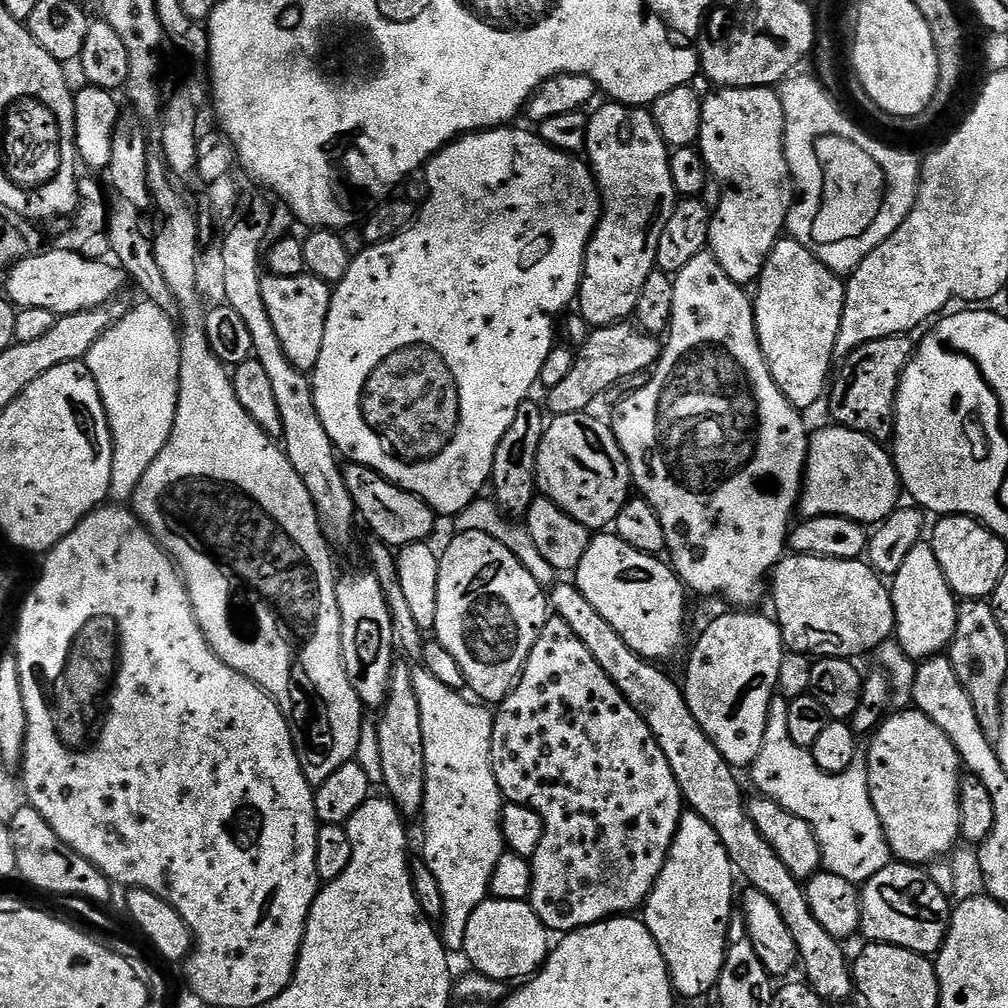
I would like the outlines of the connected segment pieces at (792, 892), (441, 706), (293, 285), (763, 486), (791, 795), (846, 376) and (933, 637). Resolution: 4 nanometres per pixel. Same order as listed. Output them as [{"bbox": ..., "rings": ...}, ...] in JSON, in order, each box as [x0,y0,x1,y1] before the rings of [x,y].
[{"bbox":[550,582,854,1005],"rings":[[[557,582],[550,588],[550,608],[555,616],[562,618],[574,634],[578,634],[582,646],[590,650],[594,662],[602,666],[606,678],[618,686],[622,698],[634,706],[638,718],[650,726],[650,734],[662,746],[662,754],[666,754],[666,762],[670,762],[670,770],[674,770],[674,778],[678,778],[678,786],[684,795],[684,803],[693,812],[697,812],[710,826],[714,826],[714,834],[726,846],[726,854],[732,859],[732,867],[749,881],[751,887],[757,888],[774,906],[778,906],[778,914],[782,914],[782,922],[786,922],[790,934],[794,934],[796,954],[799,963],[804,964],[804,976],[809,988],[818,994],[825,1005],[840,1004],[854,996],[854,981],[850,956],[844,953],[845,945],[834,939],[830,930],[822,927],[822,922],[814,918],[810,910],[808,893],[805,885],[786,870],[782,858],[774,854],[774,846],[762,838],[758,826],[748,813],[746,796],[740,793],[740,784],[736,781],[737,773],[731,764],[718,754],[718,746],[710,742],[710,738],[698,726],[698,718],[690,714],[690,706],[684,697],[684,689],[676,684],[663,672],[659,663],[642,658],[618,635],[618,630],[590,606],[586,594],[577,588],[575,583]]]},{"bbox":[412,666,506,954],"rings":[[[423,666],[413,667],[412,677],[414,678],[414,694],[418,694],[418,710],[422,710],[422,746],[426,746],[426,794],[424,795],[424,811],[422,813],[422,821],[424,820],[424,856],[422,856],[422,862],[426,866],[430,866],[430,874],[434,874],[434,879],[438,881],[438,887],[442,890],[444,918],[438,924],[440,938],[444,941],[444,946],[449,953],[456,954],[457,952],[457,954],[460,954],[464,951],[466,922],[470,922],[470,914],[474,914],[474,910],[478,910],[480,903],[489,899],[494,868],[498,866],[498,862],[504,857],[506,851],[504,835],[500,829],[500,812],[504,809],[506,801],[500,795],[500,787],[494,778],[494,770],[492,769],[492,721],[494,716],[487,707],[473,702],[467,695],[455,692],[453,688],[446,686],[446,682],[438,682],[438,678],[434,678],[434,674],[430,674]]]},{"bbox":[262,274,332,373],"rings":[[[264,274],[262,275],[262,299],[266,301],[266,311],[270,314],[270,322],[274,322],[278,342],[282,342],[282,350],[286,350],[286,358],[290,358],[290,362],[294,362],[294,366],[299,372],[311,373],[318,362],[318,354],[322,354],[322,337],[326,335],[326,318],[330,314],[332,288],[317,276],[305,274],[294,278],[282,278]]]},{"bbox":[610,250,810,610],"rings":[[[705,250],[690,258],[686,266],[674,276],[674,314],[672,324],[668,327],[666,339],[662,344],[660,359],[651,369],[648,381],[637,392],[629,391],[616,404],[616,413],[610,419],[612,433],[616,436],[618,446],[626,458],[628,468],[632,472],[632,483],[635,491],[658,514],[658,522],[662,522],[662,530],[666,530],[666,556],[681,584],[689,593],[697,592],[700,596],[721,596],[729,600],[729,605],[740,610],[748,610],[766,596],[766,581],[770,573],[786,555],[786,545],[790,540],[790,525],[793,523],[792,512],[797,511],[800,502],[800,490],[804,487],[804,468],[808,464],[808,441],[810,428],[804,425],[801,409],[795,408],[778,390],[770,370],[766,366],[766,358],[760,349],[756,333],[756,314],[754,300],[748,296],[743,287],[732,281],[730,274],[718,266],[711,251]]]},{"bbox":[750,699,893,886],"rings":[[[773,699],[766,722],[766,738],[750,769],[752,780],[760,791],[757,793],[790,810],[790,814],[802,818],[802,822],[814,830],[814,838],[818,838],[824,859],[823,871],[833,872],[838,874],[838,878],[846,878],[846,882],[863,886],[893,859],[892,847],[870,798],[868,757],[856,755],[854,762],[850,762],[842,774],[822,771],[818,762],[814,762],[811,751],[798,746],[798,742],[790,738],[790,726],[786,726],[787,713],[788,700]]]},{"bbox":[828,335,914,442],"rings":[[[907,335],[887,336],[874,342],[866,342],[843,357],[830,388],[828,408],[837,425],[858,434],[866,434],[872,440],[888,442],[896,431],[896,391],[902,374],[912,360],[914,344]]]},{"bbox":[890,542,958,660],"rings":[[[921,542],[906,554],[902,570],[898,570],[890,580],[890,591],[896,615],[894,639],[911,660],[929,660],[931,656],[941,655],[951,645],[958,622],[958,597],[946,582],[938,558],[934,558],[931,543]]]}]

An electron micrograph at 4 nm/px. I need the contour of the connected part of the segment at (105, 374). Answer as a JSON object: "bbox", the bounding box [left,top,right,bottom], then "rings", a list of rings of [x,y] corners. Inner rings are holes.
{"bbox":[86,302,180,502],"rings":[[[141,302],[118,323],[111,324],[106,334],[102,334],[102,338],[90,346],[86,363],[98,386],[104,412],[108,415],[108,428],[112,432],[112,469],[108,494],[113,501],[128,502],[136,492],[138,482],[142,482],[146,470],[150,470],[150,462],[162,454],[174,430],[180,389],[180,337],[177,325],[173,317],[166,315],[158,306]]]}

